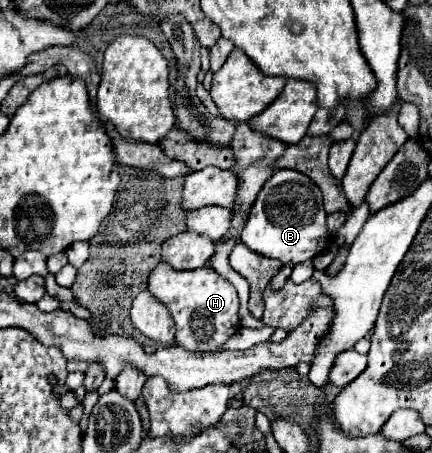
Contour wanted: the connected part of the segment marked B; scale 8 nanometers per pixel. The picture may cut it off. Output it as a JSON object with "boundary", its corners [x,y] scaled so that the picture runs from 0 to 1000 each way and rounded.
{"boundary":[[[639,373],[583,453],[574,492],[560,506],[560,536],[611,567],[648,572],[657,585],[671,576],[685,585],[745,558],[759,545],[759,510],[745,426],[731,404],[694,377]]]}

